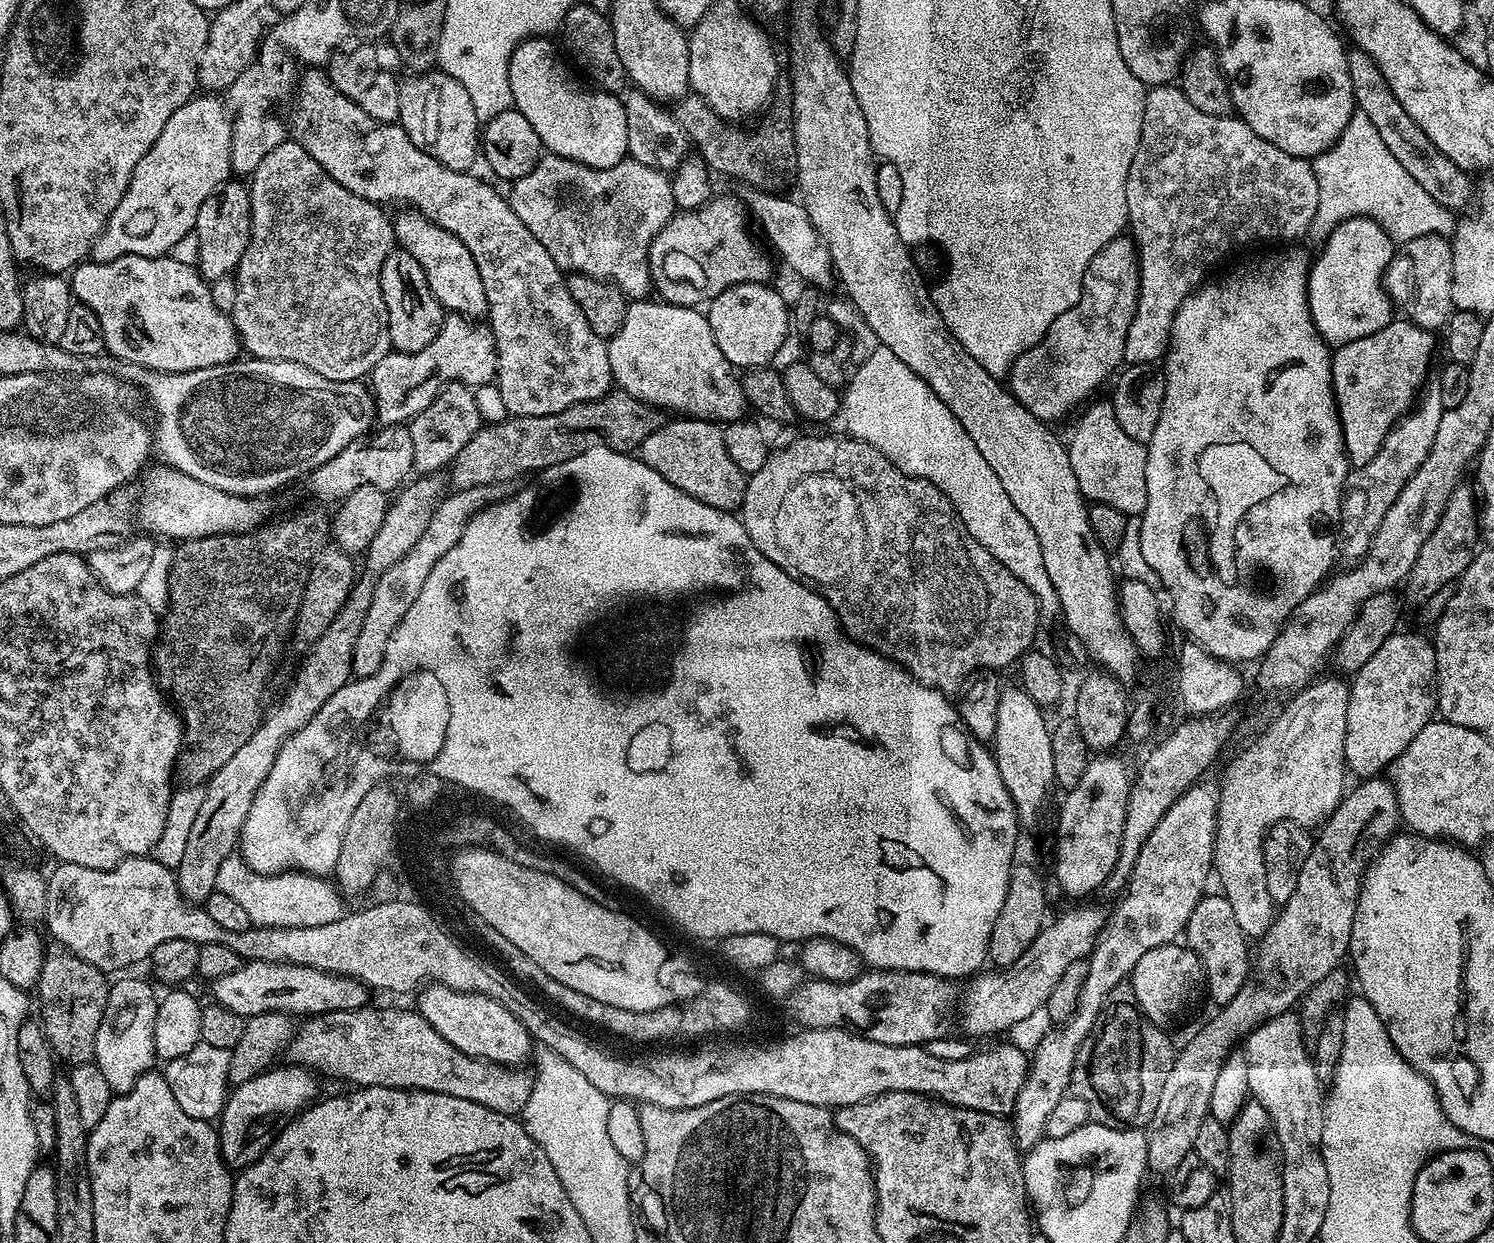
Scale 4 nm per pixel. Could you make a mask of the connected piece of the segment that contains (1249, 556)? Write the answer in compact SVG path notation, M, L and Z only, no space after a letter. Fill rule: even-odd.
M1284 246L1281 252L1272 252L1269 256L1261 258L1257 264L1252 264L1249 268L1244 268L1241 272L1232 272L1229 276L1224 276L1221 280L1205 282L1196 291L1192 292L1178 310L1178 314L1172 323L1172 338L1166 353L1166 359L1162 364L1164 374L1164 401L1162 402L1162 414L1158 414L1158 426L1154 426L1154 438L1146 445L1148 457L1146 458L1146 490L1148 491L1148 504L1140 516L1140 549L1146 562L1150 564L1150 569L1158 574L1160 588L1168 591L1168 596L1172 599L1172 612L1176 615L1178 623L1184 627L1186 637L1191 638L1195 643L1200 644L1212 656L1219 660L1225 660L1231 665L1240 666L1243 660L1259 661L1270 650L1274 638L1284 628L1284 623L1295 614L1300 603L1307 596L1312 595L1317 588L1321 587L1329 579L1333 571L1332 563L1335 565L1338 560L1336 550L1336 538L1334 529L1340 522L1340 502L1344 495L1344 481L1348 479L1350 471L1350 461L1344 452L1344 439L1342 438L1342 426L1340 416L1336 413L1336 395L1332 389L1332 352L1330 345L1318 334L1318 330L1312 321L1312 315L1308 309L1308 269L1310 267L1310 256L1307 256L1300 246Z

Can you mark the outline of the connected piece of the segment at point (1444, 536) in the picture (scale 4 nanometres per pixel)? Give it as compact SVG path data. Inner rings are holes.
M1471 487L1455 488L1450 494L1450 502L1446 502L1446 510L1442 510L1442 518L1438 520L1434 534L1426 538L1418 558L1414 558L1414 566L1410 566L1408 579L1402 585L1403 599L1407 603L1409 600L1414 606L1421 606L1447 584L1459 581L1460 575L1476 557L1476 532L1478 533L1478 497Z

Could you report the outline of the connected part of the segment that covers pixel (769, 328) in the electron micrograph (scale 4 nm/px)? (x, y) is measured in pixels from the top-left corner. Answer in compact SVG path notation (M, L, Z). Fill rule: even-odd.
M767 283L740 284L714 297L707 305L706 315L714 342L733 369L751 370L771 365L784 339L789 338L789 309L789 301L784 301Z

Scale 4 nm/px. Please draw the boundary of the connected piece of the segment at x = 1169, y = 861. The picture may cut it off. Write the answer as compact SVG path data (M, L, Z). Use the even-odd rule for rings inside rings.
M1204 783L1191 784L1176 799L1174 806L1162 814L1162 822L1154 826L1154 834L1146 838L1146 846L1142 846L1134 862L1132 877L1117 899L1121 900L1105 919L1104 929L1087 959L1086 982L1082 982L1076 1011L1069 1020L1051 1027L1031 1053L1028 1077L1022 1082L1010 1113L1017 1148L1027 1150L1045 1139L1046 1118L1050 1118L1054 1106L1058 1106L1069 1091L1078 1050L1091 1034L1100 1009L1109 1003L1111 996L1108 995L1131 977L1142 954L1173 943L1183 933L1190 914L1194 914L1194 906L1198 906L1206 894L1204 887L1208 884L1208 876L1210 880L1214 872L1212 849L1216 846L1216 811L1220 808L1220 794L1217 785Z

